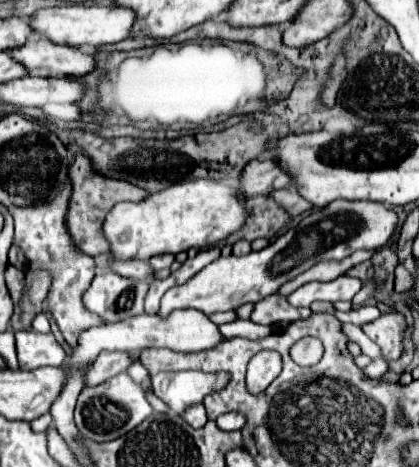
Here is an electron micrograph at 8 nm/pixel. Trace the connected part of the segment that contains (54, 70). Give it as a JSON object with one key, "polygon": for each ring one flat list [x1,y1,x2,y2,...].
{"polygon":[[45,38,29,40,25,46,11,50,11,56,21,60,31,76,81,78,97,68,97,60,91,52,81,52,75,46,53,44]]}

